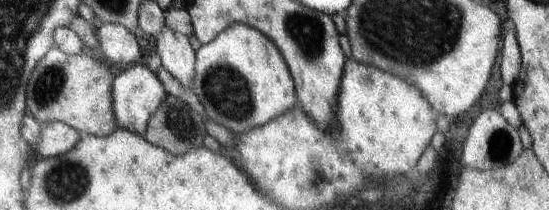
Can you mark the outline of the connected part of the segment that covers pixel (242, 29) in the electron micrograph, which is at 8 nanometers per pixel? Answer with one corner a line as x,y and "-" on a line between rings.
232,25
212,44
204,45
197,57
194,91
205,105
207,115
237,135
265,127
298,102
283,51
256,26

